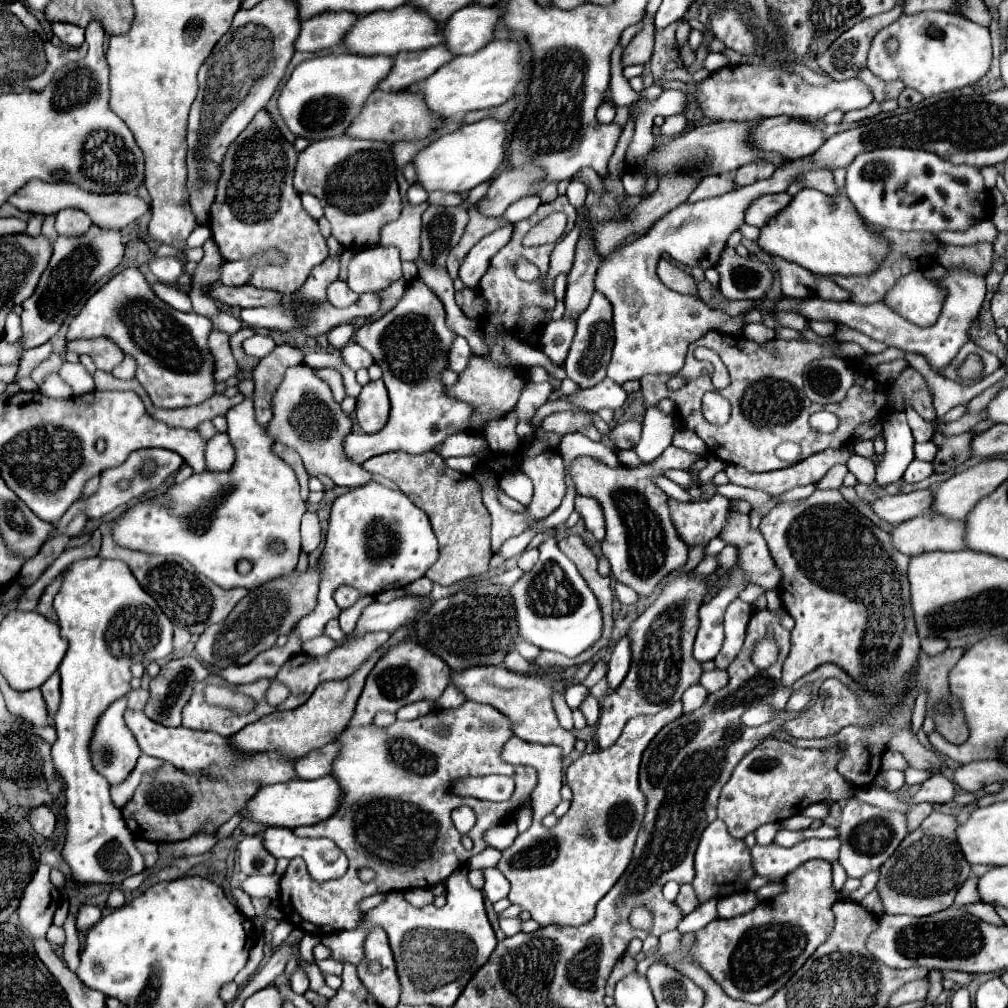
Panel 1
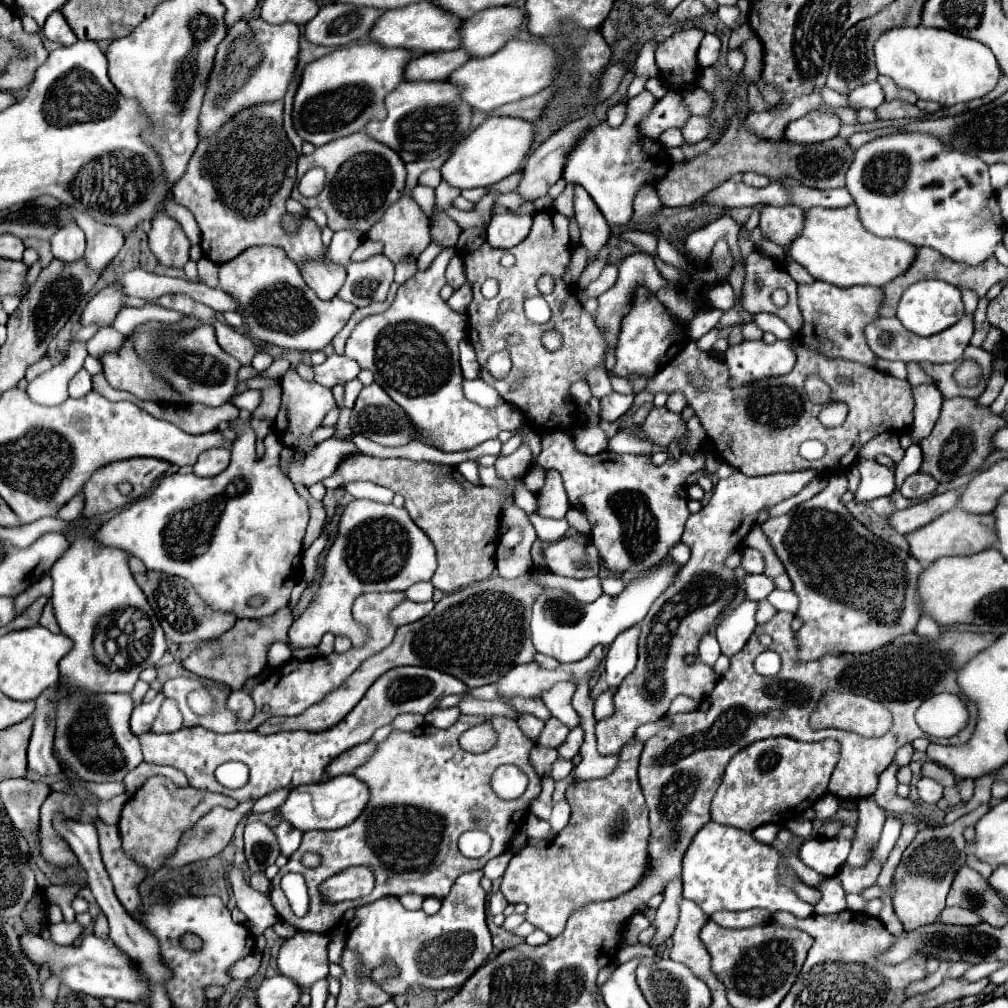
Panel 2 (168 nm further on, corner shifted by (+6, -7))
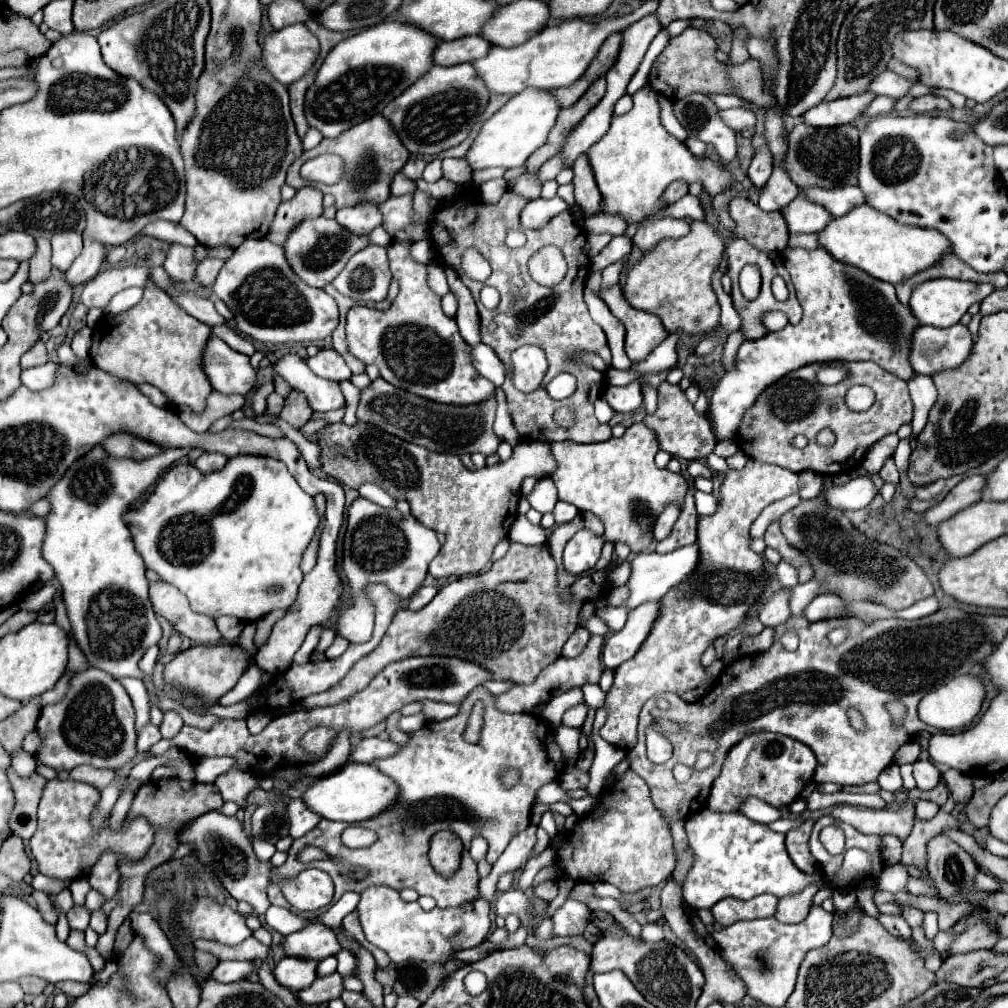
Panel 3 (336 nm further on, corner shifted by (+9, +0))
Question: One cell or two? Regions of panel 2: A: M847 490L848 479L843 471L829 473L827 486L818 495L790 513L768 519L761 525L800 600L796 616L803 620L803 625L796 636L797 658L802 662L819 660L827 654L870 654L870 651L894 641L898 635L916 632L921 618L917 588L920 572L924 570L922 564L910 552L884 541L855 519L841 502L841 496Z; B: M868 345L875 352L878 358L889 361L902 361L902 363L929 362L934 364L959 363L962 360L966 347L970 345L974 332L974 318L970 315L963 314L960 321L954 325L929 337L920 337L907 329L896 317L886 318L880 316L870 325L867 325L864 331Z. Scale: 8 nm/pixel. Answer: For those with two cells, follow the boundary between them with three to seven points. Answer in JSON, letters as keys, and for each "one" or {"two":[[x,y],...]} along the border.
{"A":"one","B":"one"}

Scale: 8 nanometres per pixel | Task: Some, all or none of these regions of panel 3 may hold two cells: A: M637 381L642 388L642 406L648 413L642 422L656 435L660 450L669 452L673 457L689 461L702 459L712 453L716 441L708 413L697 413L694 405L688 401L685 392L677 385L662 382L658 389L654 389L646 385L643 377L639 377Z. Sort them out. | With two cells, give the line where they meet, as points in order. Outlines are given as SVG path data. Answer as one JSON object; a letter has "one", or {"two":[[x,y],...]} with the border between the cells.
{"A":{"two":[[657,389],[655,410],[648,413]]}}

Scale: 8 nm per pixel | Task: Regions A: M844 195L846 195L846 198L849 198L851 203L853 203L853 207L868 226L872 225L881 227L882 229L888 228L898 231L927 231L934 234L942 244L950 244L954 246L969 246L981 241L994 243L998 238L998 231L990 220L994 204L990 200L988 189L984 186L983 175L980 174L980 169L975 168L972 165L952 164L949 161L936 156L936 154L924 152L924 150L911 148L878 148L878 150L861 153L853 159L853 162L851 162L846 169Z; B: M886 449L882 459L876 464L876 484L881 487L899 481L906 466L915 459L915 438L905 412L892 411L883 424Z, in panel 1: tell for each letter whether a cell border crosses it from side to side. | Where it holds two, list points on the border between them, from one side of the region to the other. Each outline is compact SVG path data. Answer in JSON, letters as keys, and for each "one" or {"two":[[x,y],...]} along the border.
{"A":{"two":[[989,219],[979,220],[962,230],[937,230],[933,233]]},"B":"one"}

